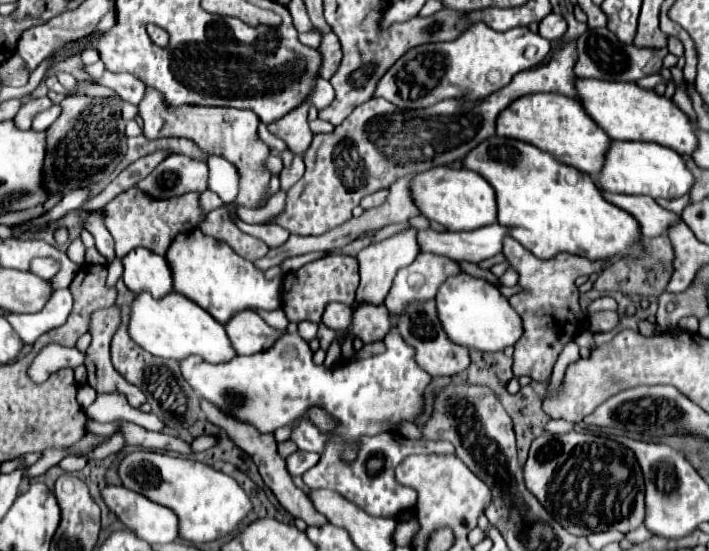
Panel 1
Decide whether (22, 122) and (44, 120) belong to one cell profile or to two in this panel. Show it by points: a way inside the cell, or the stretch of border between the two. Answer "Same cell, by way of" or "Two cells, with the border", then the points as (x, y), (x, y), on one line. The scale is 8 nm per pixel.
Two cells, with the border (31, 129), (36, 114), (54, 105)

